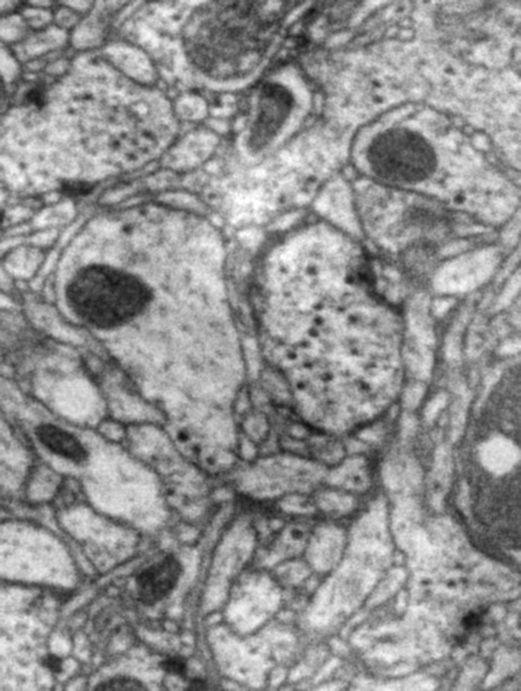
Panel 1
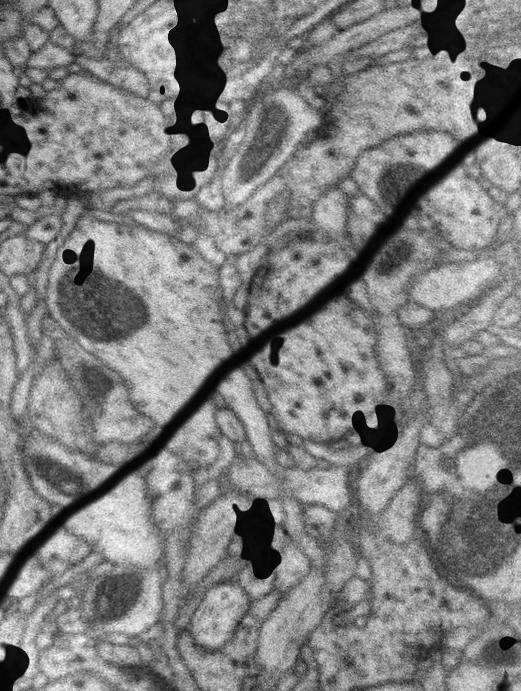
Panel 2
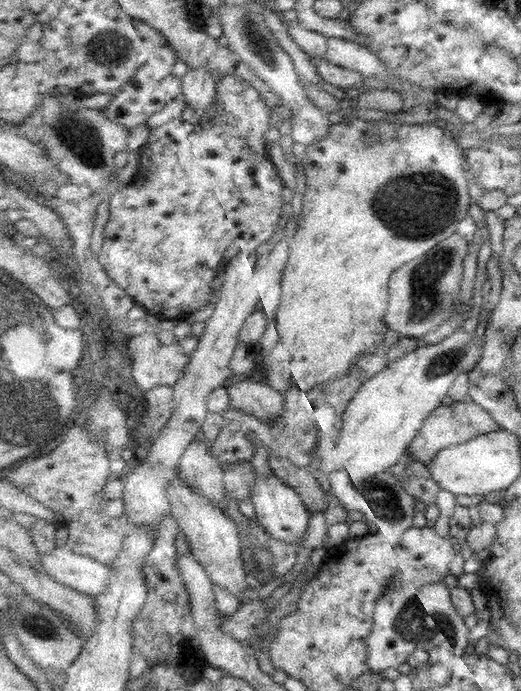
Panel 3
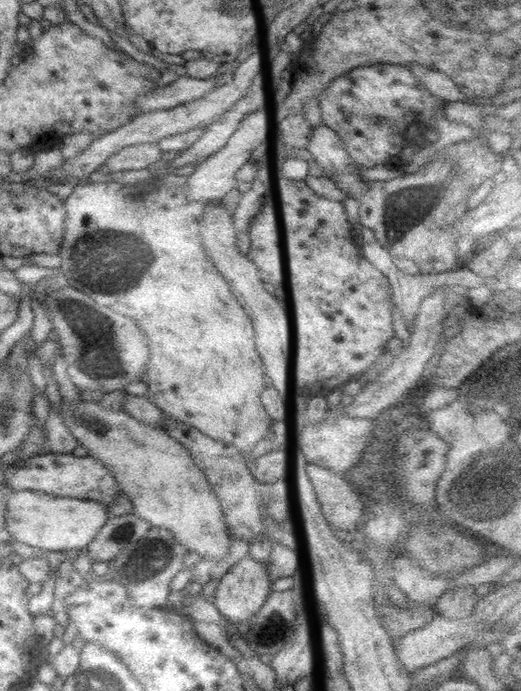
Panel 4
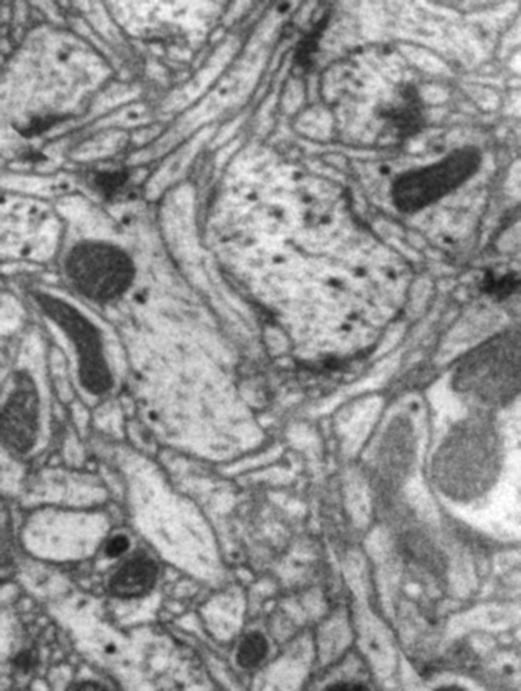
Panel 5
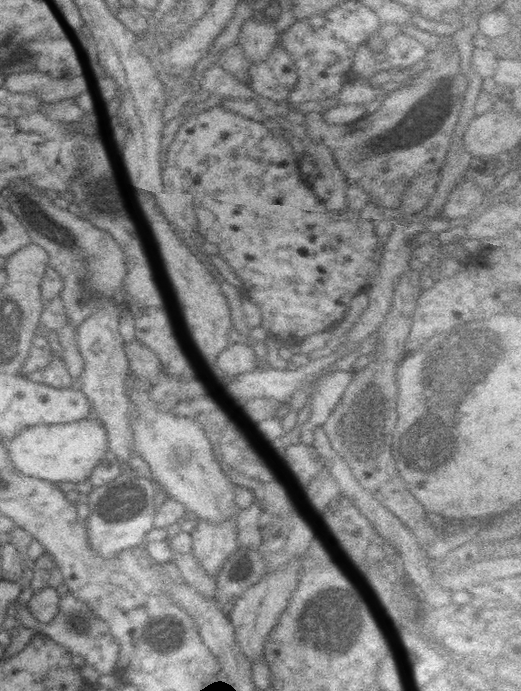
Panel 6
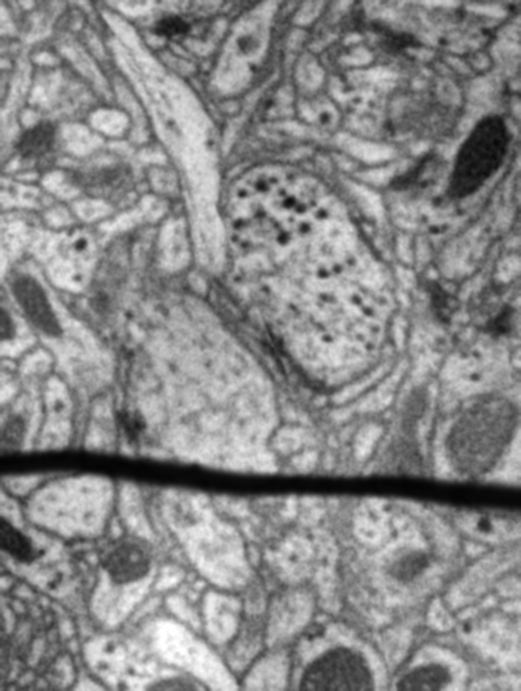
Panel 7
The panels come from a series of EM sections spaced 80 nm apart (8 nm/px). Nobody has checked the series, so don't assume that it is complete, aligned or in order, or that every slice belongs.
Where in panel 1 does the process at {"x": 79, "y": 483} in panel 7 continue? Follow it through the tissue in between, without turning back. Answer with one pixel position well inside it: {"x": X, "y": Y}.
{"x": 21, "y": 554}

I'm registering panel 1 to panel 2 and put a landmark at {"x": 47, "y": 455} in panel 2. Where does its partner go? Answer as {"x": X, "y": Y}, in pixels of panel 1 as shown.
{"x": 60, "y": 430}

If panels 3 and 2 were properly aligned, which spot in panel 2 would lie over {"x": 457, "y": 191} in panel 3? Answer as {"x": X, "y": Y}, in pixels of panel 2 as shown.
{"x": 61, "y": 283}

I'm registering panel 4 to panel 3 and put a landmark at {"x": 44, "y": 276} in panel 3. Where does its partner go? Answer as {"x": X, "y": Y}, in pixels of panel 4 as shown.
{"x": 454, "y": 351}

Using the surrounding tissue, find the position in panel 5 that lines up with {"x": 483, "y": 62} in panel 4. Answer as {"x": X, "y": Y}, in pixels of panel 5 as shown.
{"x": 471, "y": 43}

